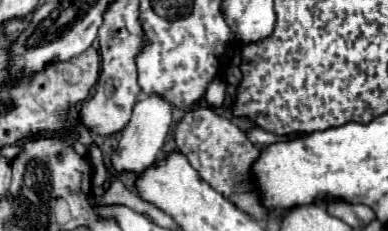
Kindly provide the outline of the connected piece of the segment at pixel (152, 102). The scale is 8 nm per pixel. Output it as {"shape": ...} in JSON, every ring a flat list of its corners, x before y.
{"shape":[[147,96,147,98,139,100,137,106,133,108,131,122,121,132,119,146,111,156,111,174,121,176,125,172,131,172,131,174,145,172,157,160,161,146,167,138,169,126,171,126,171,104,169,102,161,100,159,96]]}

